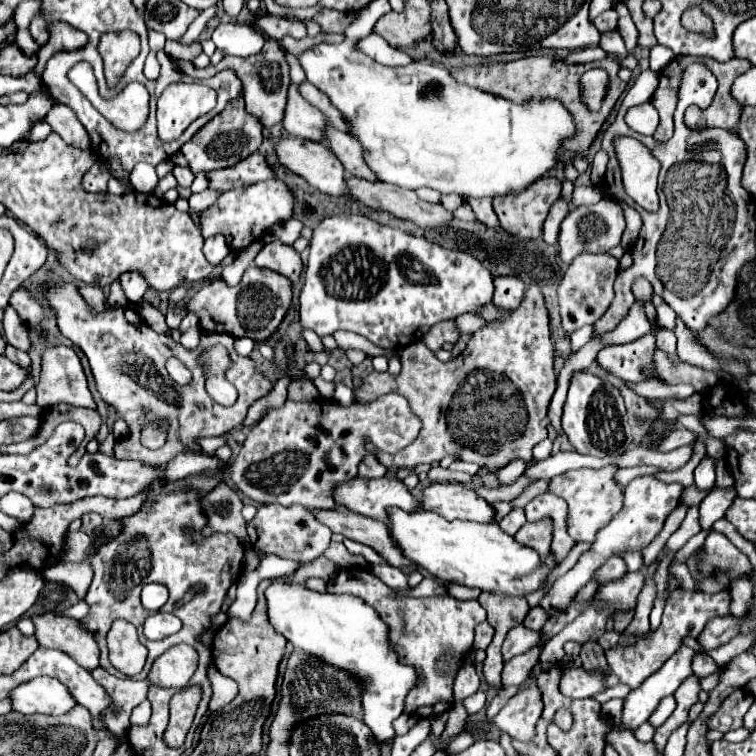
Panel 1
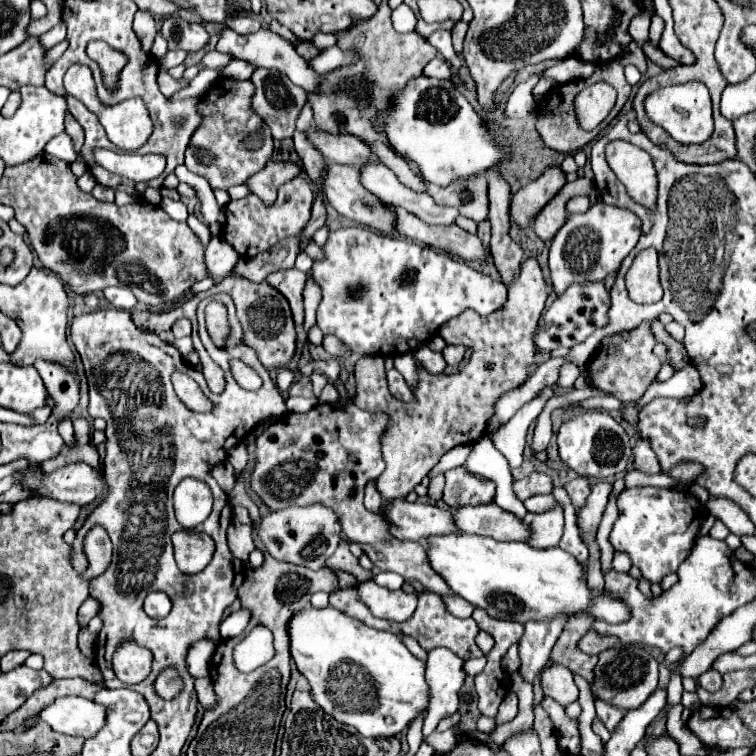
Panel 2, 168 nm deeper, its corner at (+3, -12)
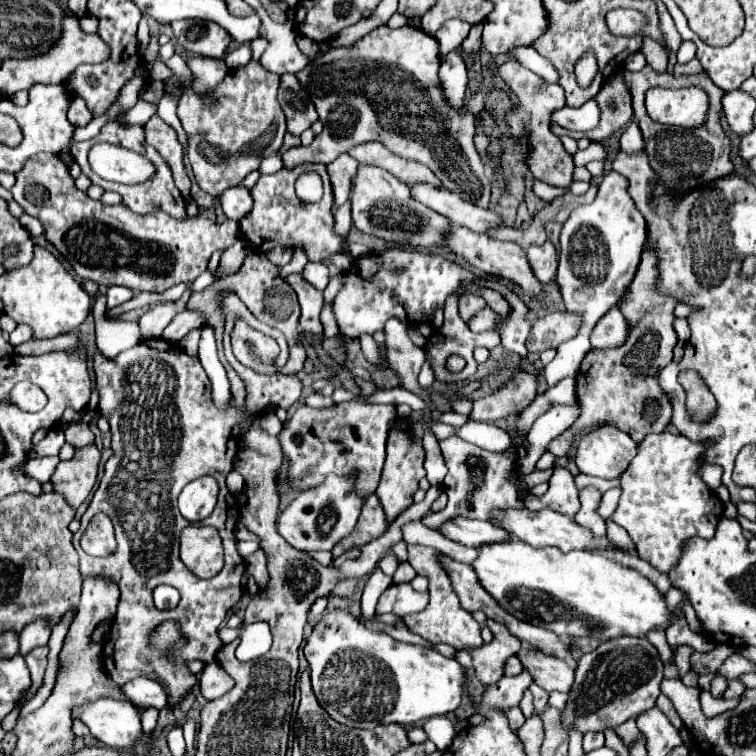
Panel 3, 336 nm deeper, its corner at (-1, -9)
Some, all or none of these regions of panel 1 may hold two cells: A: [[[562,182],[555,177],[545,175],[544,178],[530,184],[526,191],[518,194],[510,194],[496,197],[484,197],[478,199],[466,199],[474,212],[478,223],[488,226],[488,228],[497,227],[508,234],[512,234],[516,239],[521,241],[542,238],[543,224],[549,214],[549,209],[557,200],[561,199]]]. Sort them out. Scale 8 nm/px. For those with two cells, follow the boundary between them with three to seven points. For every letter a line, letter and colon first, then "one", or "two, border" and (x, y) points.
A: two, border (492, 197), (491, 207), (496, 215), (498, 224)

